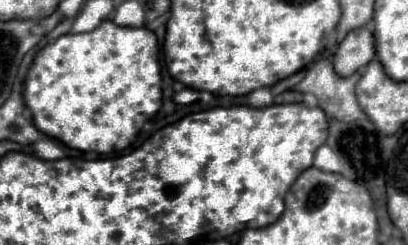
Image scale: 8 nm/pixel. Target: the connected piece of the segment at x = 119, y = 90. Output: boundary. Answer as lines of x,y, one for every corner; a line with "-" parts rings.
104,20
98,28
84,34
64,34
52,44
44,46
26,76
24,102
32,112
34,126
50,138
60,140
74,150
94,150
98,154
122,152
132,144
138,130
148,118
152,118
162,106
160,88
160,64
158,64
158,38
148,28
118,26
112,20

